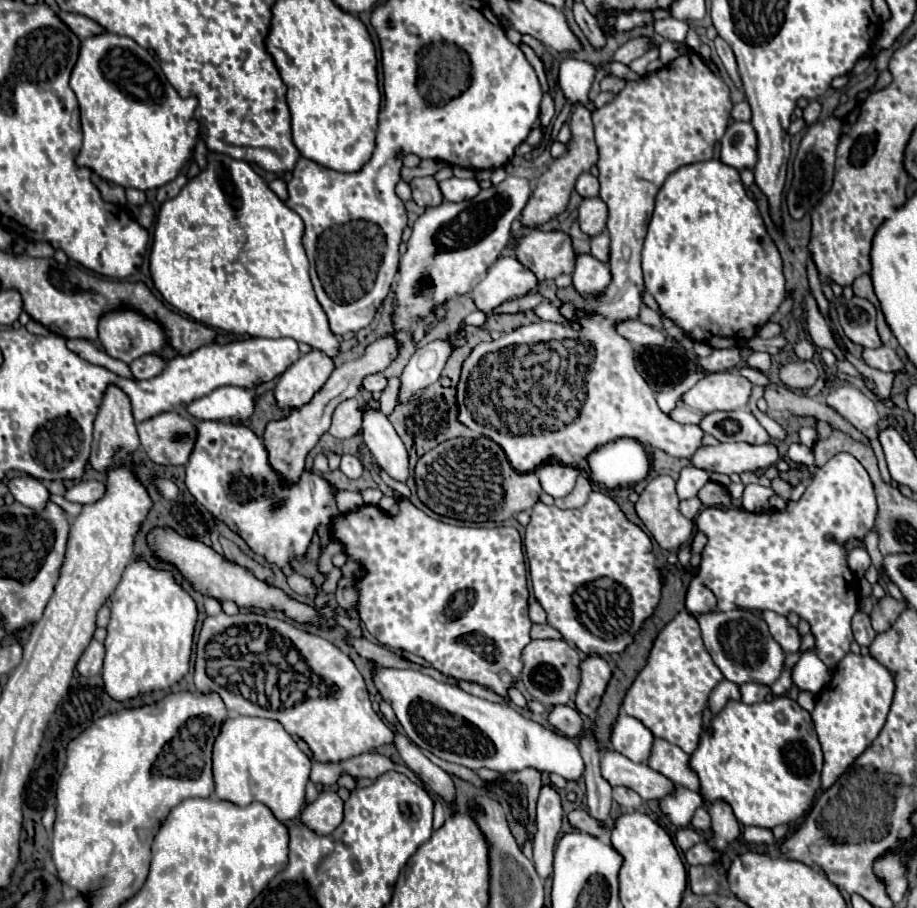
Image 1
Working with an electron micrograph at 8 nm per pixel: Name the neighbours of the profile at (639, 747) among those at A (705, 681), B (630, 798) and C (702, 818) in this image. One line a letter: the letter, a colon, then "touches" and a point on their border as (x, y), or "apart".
A: touches (641, 722)
B: apart
C: apart

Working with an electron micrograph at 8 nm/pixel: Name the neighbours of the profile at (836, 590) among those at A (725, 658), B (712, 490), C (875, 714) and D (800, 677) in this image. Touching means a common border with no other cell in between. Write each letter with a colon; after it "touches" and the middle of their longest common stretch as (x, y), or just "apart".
A: touches (746, 609)
B: touches (717, 505)
C: touches (839, 661)
D: touches (822, 661)

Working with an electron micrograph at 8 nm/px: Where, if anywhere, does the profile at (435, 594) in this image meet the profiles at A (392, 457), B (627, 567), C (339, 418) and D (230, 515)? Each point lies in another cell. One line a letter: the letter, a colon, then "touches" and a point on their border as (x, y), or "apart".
A: touches (409, 470)
B: touches (523, 547)
C: apart
D: touches (332, 520)

